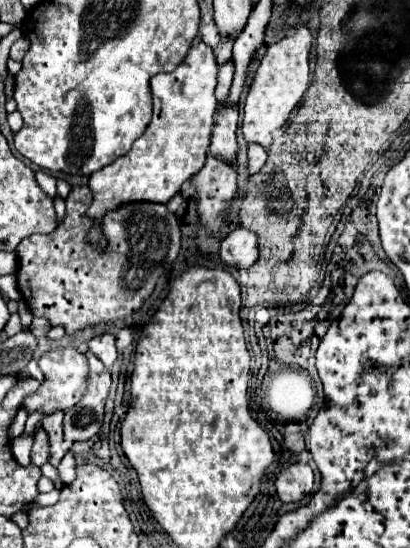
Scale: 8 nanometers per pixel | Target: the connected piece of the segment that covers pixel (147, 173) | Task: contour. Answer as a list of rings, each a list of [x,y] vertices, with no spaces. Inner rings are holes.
[[[193,43],[183,63],[171,73],[159,73],[151,79],[153,91],[153,117],[143,135],[133,143],[131,151],[115,159],[113,163],[105,165],[101,171],[95,171],[89,179],[89,187],[93,191],[93,201],[89,207],[89,217],[101,221],[105,211],[119,207],[127,201],[153,201],[153,203],[167,203],[187,181],[205,165],[205,155],[211,143],[211,131],[215,123],[215,87],[217,87],[217,71],[219,63],[215,59],[213,49],[207,43]]]

